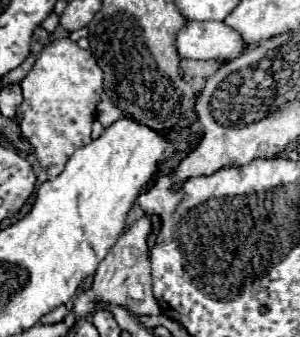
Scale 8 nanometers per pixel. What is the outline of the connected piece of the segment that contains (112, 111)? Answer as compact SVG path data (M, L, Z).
M104 99L104 101L98 105L98 109L96 109L96 119L98 119L104 127L108 127L108 125L112 125L112 121L116 121L122 113L124 113L124 111L118 109L110 99Z

